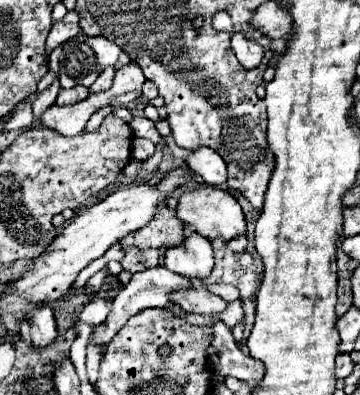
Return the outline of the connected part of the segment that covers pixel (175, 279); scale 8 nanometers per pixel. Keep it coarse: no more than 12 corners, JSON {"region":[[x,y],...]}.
{"region":[[165,266],[133,274],[93,330],[107,346],[131,316],[169,306],[193,282]]}

